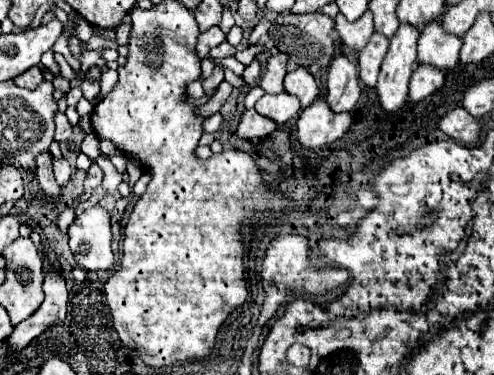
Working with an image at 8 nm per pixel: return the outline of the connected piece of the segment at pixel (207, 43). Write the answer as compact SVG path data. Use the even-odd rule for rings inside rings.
M212 27L212 29L208 29L206 33L200 33L198 43L196 43L196 55L198 55L200 59L208 57L208 51L210 51L212 47L220 45L224 39L226 39L226 37L224 37L224 33L220 31L220 27Z

